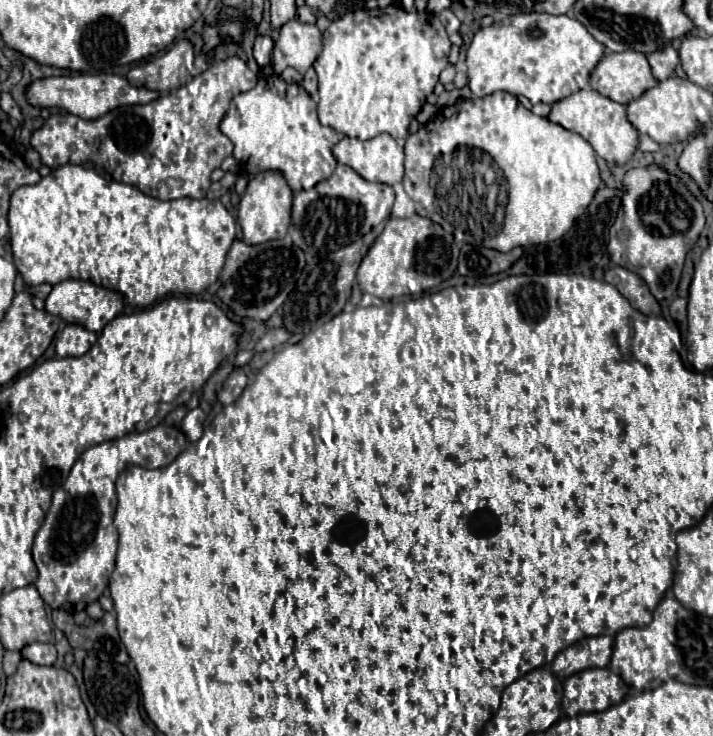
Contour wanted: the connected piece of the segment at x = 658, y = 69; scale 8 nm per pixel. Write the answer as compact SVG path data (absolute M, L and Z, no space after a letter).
M668 44L666 48L662 50L656 50L652 54L646 56L648 62L650 62L650 68L652 68L652 74L658 82L670 78L678 66L678 52Z

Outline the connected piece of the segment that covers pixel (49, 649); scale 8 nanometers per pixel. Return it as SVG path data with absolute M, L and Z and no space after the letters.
M34 642L28 644L22 650L22 656L26 660L30 660L32 664L40 664L40 666L50 666L56 662L56 648L54 644L42 644L42 642Z

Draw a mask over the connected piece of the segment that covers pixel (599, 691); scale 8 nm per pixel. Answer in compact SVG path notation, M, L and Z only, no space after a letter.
M588 668L564 682L562 712L566 716L602 712L626 696L628 686L608 668Z

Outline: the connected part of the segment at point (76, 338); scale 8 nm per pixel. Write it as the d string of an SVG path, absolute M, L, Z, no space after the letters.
M68 324L56 338L58 356L82 356L96 342L96 334L88 332L84 326Z

